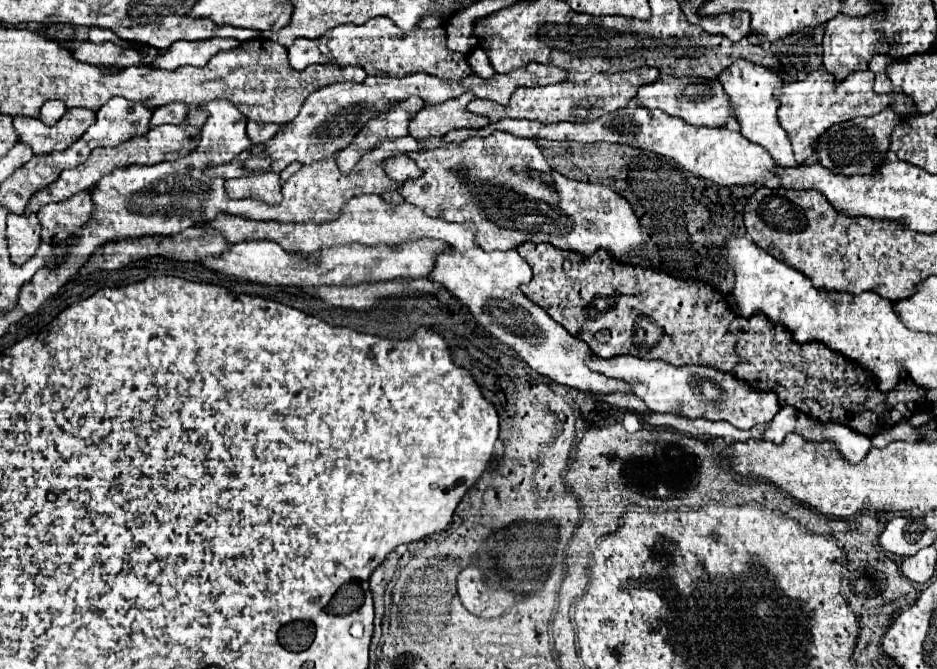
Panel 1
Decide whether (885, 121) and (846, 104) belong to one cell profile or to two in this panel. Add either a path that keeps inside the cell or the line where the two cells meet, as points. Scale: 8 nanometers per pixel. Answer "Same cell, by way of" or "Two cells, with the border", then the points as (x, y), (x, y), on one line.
Two cells, with the border (815, 153), (813, 147), (815, 141), (834, 124), (857, 117), (875, 116), (887, 109), (894, 110), (902, 118)

